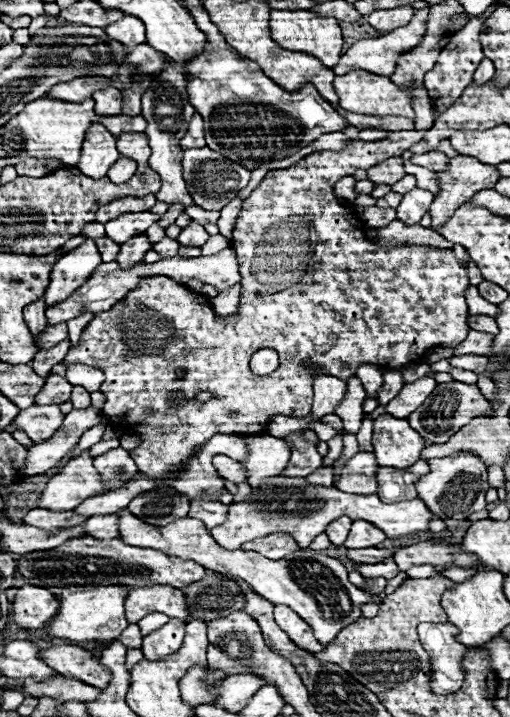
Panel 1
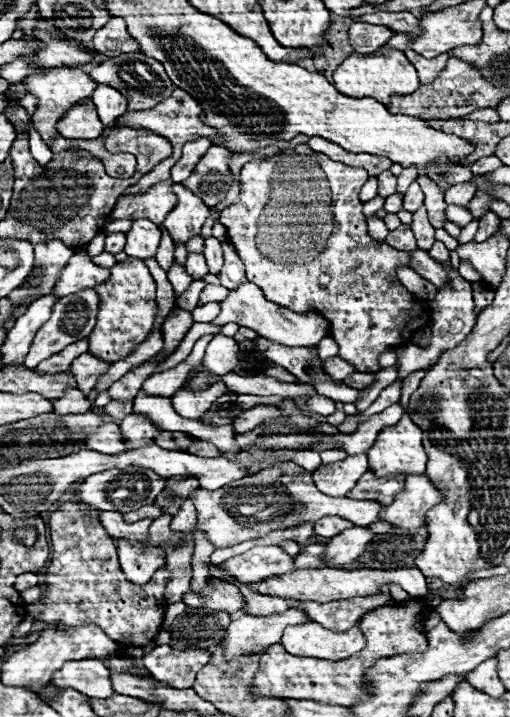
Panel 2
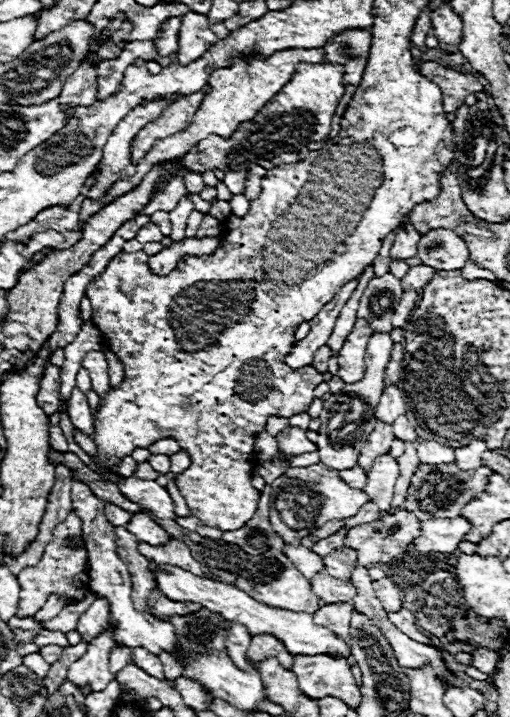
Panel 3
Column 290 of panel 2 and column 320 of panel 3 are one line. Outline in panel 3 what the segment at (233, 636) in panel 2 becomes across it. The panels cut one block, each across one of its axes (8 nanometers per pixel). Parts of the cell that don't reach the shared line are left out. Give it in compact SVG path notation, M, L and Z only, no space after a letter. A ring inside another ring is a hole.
M348 602L338 604L324 604L320 610L314 612L314 622L332 630L340 638L350 638L350 618L352 618L354 606Z

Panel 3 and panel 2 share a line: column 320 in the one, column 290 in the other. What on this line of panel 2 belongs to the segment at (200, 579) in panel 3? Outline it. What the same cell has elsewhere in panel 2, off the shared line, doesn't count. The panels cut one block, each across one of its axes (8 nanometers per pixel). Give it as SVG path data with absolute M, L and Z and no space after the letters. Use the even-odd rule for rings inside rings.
M314 624L290 626L282 634L282 646L294 656L320 658L320 660L344 660L364 648L364 634L360 626L352 626L346 632L336 632Z

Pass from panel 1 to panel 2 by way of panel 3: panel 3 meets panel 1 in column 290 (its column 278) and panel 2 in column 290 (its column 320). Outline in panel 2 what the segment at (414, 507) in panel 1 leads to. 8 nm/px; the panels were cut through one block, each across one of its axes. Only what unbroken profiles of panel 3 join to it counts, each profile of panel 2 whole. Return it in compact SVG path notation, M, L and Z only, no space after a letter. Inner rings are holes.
M280 464L268 468L260 474L236 480L234 484L226 484L214 492L198 488L190 492L190 500L198 510L198 528L206 534L208 542L218 548L228 548L240 544L244 540L266 536L272 530L296 526L300 522L316 522L324 516L340 516L354 524L368 526L380 520L382 506L378 502L368 500L352 500L352 498L334 498L322 494L314 482L312 474L305 472L298 464ZM258 546L256 550L248 550L236 558L230 558L222 566L228 576L236 576L236 582L244 584L294 570L292 556L276 546Z

